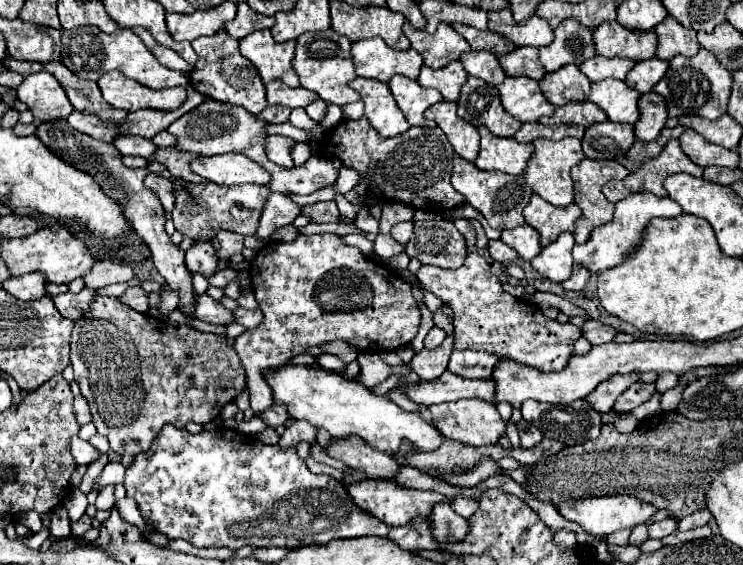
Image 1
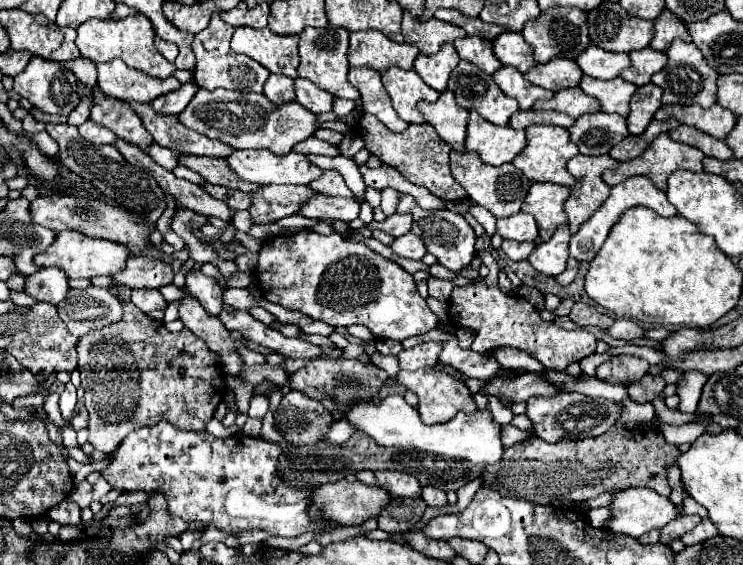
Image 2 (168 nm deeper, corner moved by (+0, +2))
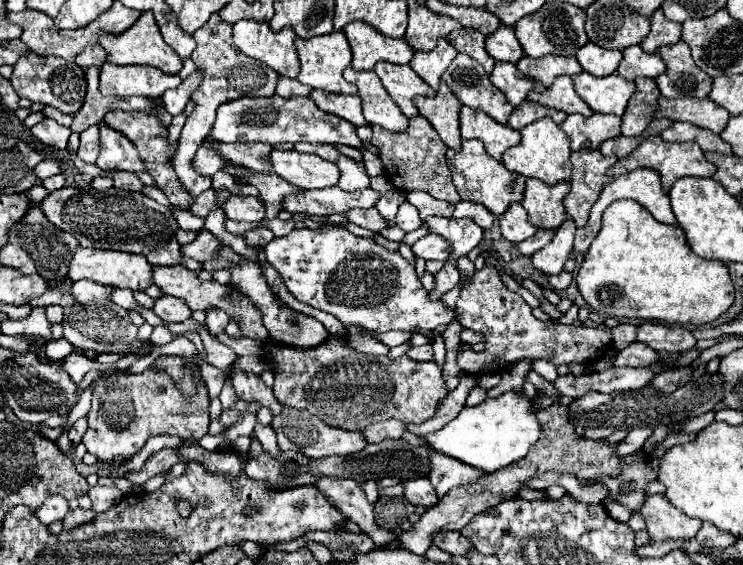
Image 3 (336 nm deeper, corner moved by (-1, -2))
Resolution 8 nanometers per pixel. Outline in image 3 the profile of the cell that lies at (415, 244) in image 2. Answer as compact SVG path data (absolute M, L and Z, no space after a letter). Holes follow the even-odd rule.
M429 234L421 240L417 240L411 248L413 248L415 256L421 256L425 260L445 262L449 258L449 242L441 240L441 236L437 236L437 234Z

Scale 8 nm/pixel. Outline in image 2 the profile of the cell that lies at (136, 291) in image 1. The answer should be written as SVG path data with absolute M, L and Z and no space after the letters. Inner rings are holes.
M132 290L132 298L130 298L144 314L150 314L152 310L164 308L166 300L162 298L162 294L158 290Z

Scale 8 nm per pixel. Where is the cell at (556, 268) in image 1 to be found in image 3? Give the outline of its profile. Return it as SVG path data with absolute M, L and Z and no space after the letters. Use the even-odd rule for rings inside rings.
M565 220L565 224L561 224L557 230L555 230L555 236L553 240L537 250L533 256L531 256L531 262L537 270L541 270L543 274L559 274L563 270L563 264L569 260L571 252L573 252L573 236L575 236L575 224L573 220Z

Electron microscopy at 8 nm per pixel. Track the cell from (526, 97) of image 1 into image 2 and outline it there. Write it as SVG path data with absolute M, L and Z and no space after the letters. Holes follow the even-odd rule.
M510 66L500 68L500 72L494 74L494 82L500 86L500 90L506 96L518 100L520 110L530 110L536 100L550 100L554 96L550 90L530 84L522 72L518 72L516 68L510 68Z

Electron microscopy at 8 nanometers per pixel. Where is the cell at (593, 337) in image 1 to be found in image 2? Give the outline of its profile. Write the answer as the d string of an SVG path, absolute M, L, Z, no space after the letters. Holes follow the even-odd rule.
M618 318L614 320L614 324L608 328L608 334L612 338L622 338L622 340L632 340L632 338L640 338L644 334L644 328L632 320L624 320Z

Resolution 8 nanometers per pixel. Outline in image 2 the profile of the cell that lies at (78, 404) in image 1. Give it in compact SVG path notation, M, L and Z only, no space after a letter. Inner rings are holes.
M82 400L76 404L74 418L72 418L72 426L74 426L74 430L82 430L82 428L88 426L88 410L84 408L84 402Z

